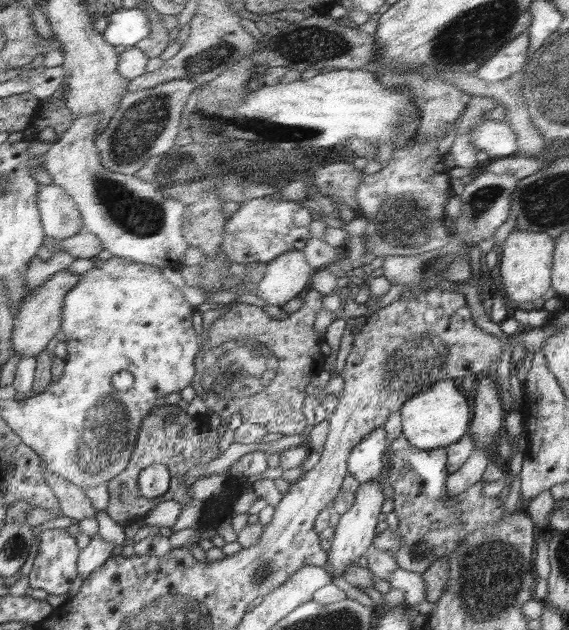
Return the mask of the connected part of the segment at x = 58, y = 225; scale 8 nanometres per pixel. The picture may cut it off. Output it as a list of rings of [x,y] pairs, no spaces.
[[[41,185],[36,192],[36,206],[51,238],[69,238],[84,231],[81,213],[64,188]]]

